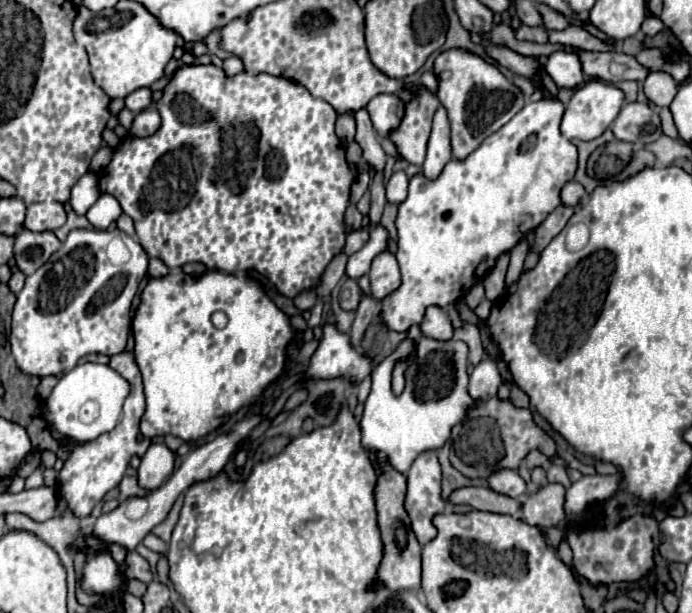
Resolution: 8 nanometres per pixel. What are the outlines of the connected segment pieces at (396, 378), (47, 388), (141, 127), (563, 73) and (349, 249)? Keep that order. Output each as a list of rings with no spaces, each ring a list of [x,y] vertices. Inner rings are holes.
[[[401,362],[401,364],[397,364],[397,368],[395,368],[395,372],[393,372],[393,392],[395,392],[395,394],[401,394],[403,386],[405,386],[405,380],[403,380],[403,370],[405,370],[405,368],[407,368],[407,364]]]
[[[48,376],[41,379],[41,382],[37,389],[38,395],[41,399],[45,400],[48,398],[55,384],[57,384],[57,380],[58,379],[55,376]]]
[[[147,108],[135,116],[135,122],[131,126],[131,136],[151,136],[161,126],[161,116],[155,108]]]
[[[557,50],[557,52],[549,54],[545,72],[553,78],[553,82],[559,88],[575,88],[585,80],[579,54],[567,52],[567,50]]]
[[[367,228],[355,230],[347,236],[347,244],[345,244],[345,254],[355,254],[363,244],[367,242]]]

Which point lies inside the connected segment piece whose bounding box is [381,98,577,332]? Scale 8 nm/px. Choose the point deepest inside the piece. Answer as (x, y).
(451, 230)

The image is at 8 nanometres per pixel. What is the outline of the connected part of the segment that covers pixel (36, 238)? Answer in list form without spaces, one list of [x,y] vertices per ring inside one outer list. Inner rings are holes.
[[[21,230],[15,240],[15,260],[17,268],[29,276],[37,268],[41,268],[49,256],[61,248],[61,242],[53,232],[31,232]]]

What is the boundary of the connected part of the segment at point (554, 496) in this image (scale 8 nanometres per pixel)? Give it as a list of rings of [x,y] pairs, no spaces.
[[[547,484],[523,504],[525,522],[537,528],[559,526],[567,522],[565,488],[561,484]]]

